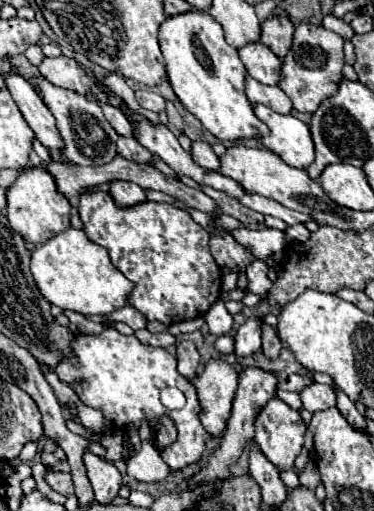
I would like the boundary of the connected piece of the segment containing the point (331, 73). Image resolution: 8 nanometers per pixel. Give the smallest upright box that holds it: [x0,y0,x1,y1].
[279,23,343,113]

